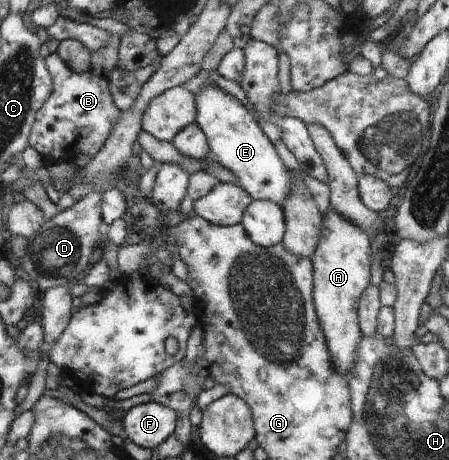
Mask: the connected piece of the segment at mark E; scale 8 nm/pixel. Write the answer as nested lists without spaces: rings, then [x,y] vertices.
[[[215,84],[203,87],[195,100],[195,121],[208,140],[208,148],[214,159],[233,173],[237,185],[251,197],[251,200],[273,201],[281,208],[287,199],[293,179],[289,170],[275,153],[273,144],[261,132],[257,122],[235,97]]]

